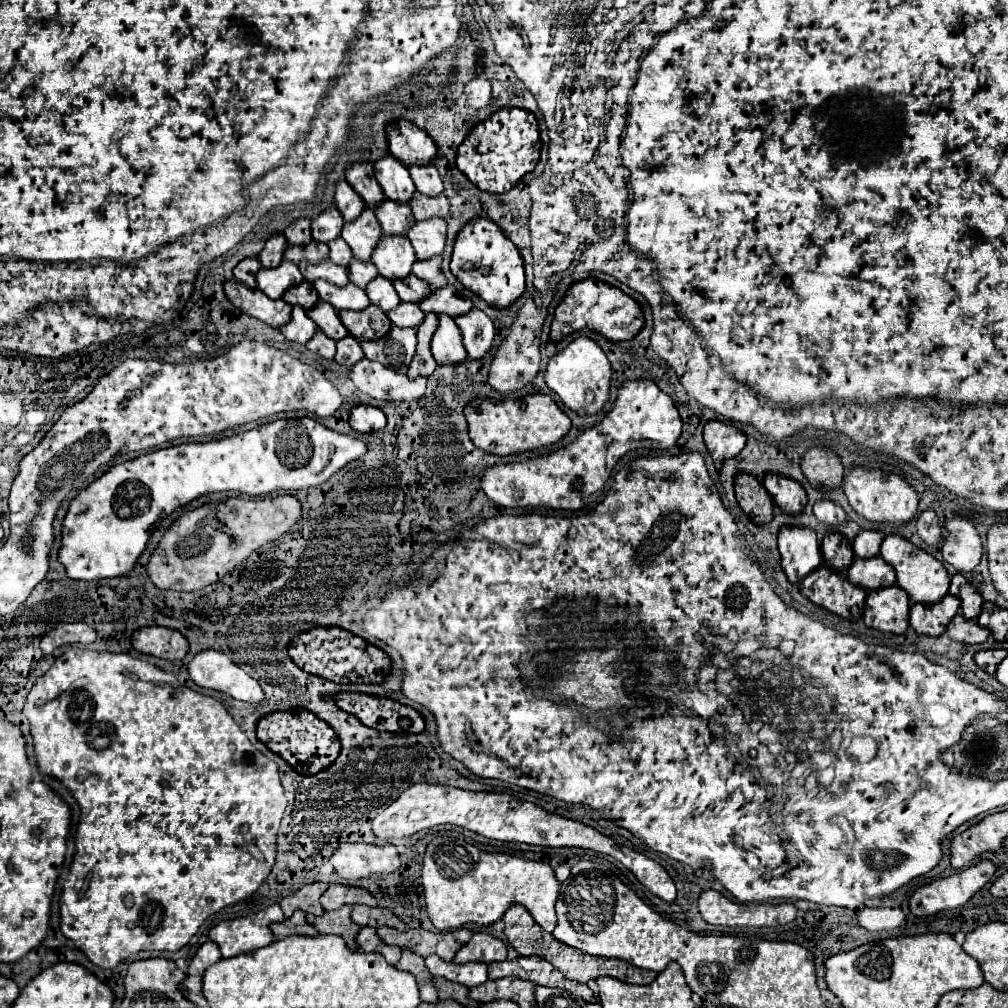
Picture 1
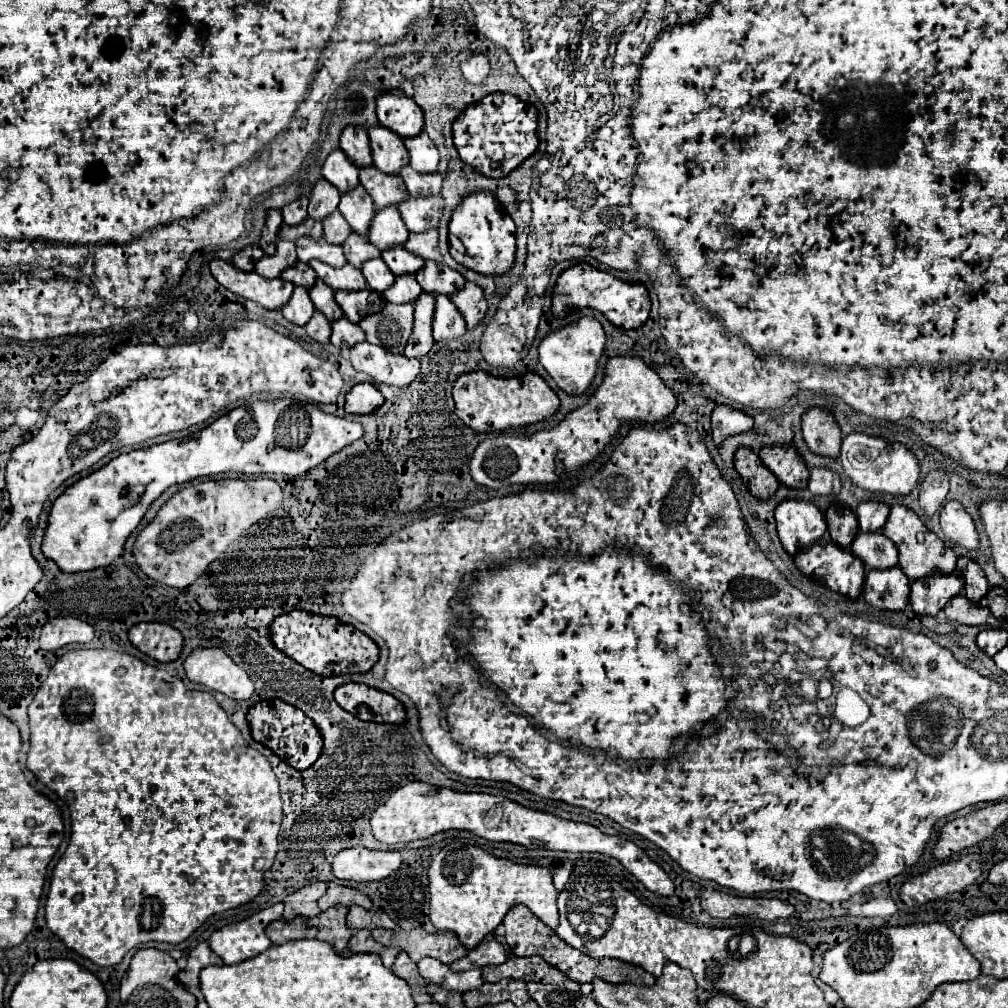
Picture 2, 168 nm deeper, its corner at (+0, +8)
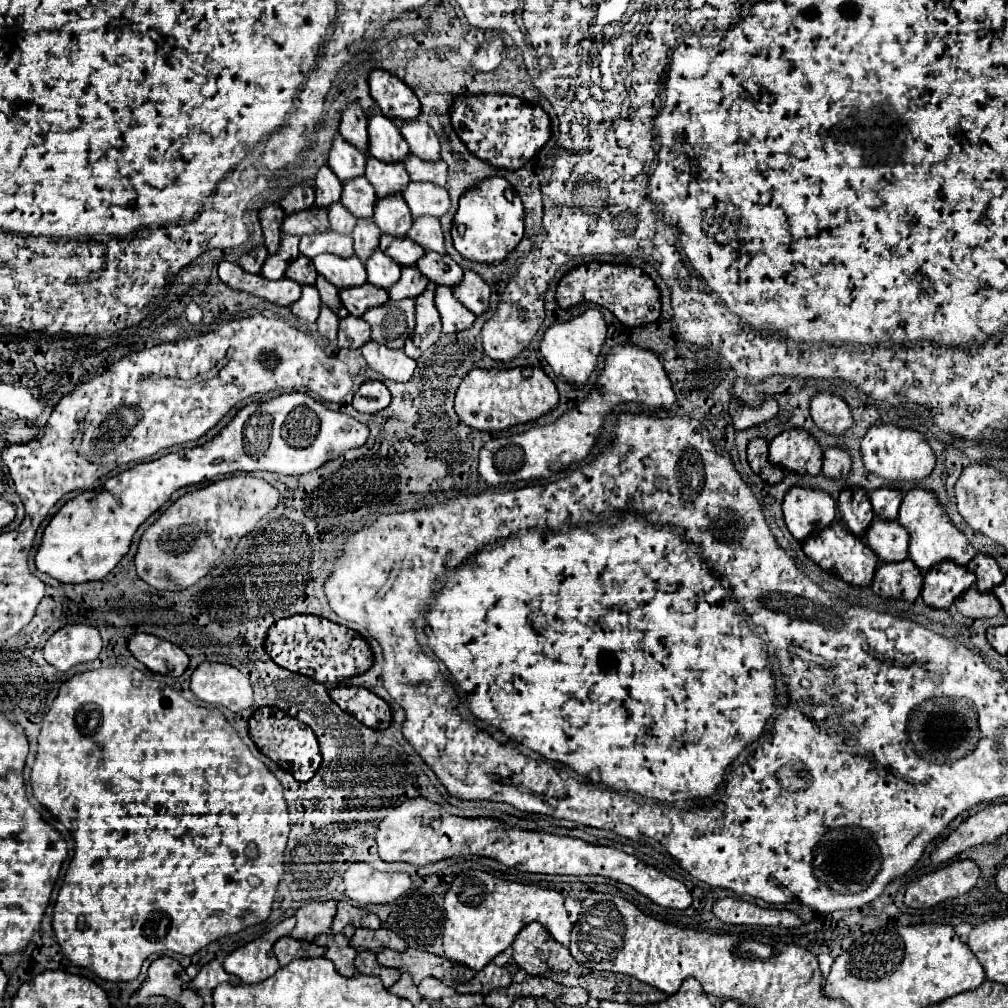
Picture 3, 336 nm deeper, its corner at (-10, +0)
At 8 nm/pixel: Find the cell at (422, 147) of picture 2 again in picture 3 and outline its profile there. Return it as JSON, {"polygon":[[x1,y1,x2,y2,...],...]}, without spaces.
{"polygon":[[416,118,416,120,402,120,400,132,404,140,408,142,412,154,424,158,424,160,438,160,440,158,440,142,428,122]]}

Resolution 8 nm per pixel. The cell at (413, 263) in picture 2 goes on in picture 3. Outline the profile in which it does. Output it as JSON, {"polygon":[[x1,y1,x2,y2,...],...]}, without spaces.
{"polygon":[[382,234,380,236,380,250,388,254,392,260,396,260,400,266,404,264,416,264,420,256,424,256,424,248,420,248,416,242,412,242,408,236,390,236]]}

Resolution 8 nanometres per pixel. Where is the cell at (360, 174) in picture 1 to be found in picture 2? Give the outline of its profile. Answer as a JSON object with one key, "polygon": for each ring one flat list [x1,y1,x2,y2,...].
{"polygon":[[348,126,340,136,340,148,358,168,370,168,372,166,372,152,370,152,368,134,362,128]]}

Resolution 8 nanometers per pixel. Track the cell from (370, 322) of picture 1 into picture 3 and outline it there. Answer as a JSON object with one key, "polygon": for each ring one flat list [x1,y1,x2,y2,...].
{"polygon":[[366,282,362,286,340,288,340,300,352,316,362,316,368,308,384,304,388,300,388,292,380,286]]}

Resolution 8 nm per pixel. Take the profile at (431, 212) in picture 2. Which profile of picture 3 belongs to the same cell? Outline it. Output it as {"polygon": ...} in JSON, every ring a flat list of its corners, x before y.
{"polygon":[[410,182,402,194,412,210,412,216,430,214,440,218,444,216,444,212,448,212,450,206,446,188,432,182]]}

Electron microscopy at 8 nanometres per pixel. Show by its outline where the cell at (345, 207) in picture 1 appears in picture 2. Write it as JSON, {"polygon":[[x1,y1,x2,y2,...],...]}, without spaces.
{"polygon":[[334,150,326,158,326,162,322,166,322,176,330,184,334,184,342,194,354,190,360,184,360,180,358,180,358,168,346,158,346,154,342,150]]}

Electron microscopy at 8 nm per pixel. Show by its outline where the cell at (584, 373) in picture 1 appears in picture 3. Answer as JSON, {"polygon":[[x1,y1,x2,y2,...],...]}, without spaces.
{"polygon":[[590,308,584,314,570,318,566,322,554,322,546,332,540,342,540,354,546,358,546,362,552,366,556,376,562,376,566,382,574,386,584,386,592,370,596,368,598,354,602,350,602,344,606,340,606,322,600,310]]}

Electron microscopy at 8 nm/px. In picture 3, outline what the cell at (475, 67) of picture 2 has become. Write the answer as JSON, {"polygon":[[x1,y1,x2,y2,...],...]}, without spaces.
{"polygon":[[500,36,486,40,484,44,480,44,476,54,472,56,474,68,478,68,480,72,494,70,502,62,502,50,504,50,504,42]]}

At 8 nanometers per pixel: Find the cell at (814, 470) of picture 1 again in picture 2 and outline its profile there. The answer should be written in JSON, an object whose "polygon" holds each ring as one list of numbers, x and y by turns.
{"polygon":[[810,408,802,416,802,432,804,432,806,446,814,454,828,456,828,458,840,456,842,436,840,436,840,428,830,412,820,410,820,408]]}

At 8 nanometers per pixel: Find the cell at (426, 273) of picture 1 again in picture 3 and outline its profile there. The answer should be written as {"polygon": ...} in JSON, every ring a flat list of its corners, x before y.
{"polygon":[[418,216,412,220,412,226,408,230,408,236,420,244,424,250,434,250,440,254,446,254,444,250,444,236,440,222,434,216]]}

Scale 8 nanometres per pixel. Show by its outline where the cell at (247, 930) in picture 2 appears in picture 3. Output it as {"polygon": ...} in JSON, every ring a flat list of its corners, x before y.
{"polygon":[[286,918,284,922,274,926,270,932,266,932,262,938,228,954,224,960,224,970,228,974,238,976,244,984,256,984,272,976,280,968,272,952,272,946,278,938,290,936,294,922,296,922,294,918]]}

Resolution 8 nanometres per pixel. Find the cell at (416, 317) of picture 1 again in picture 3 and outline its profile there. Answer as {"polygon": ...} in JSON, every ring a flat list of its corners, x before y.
{"polygon":[[402,266,400,280,388,288,388,296,392,300,404,300,404,298,416,298,420,292,424,292,428,278,416,268,416,266]]}

